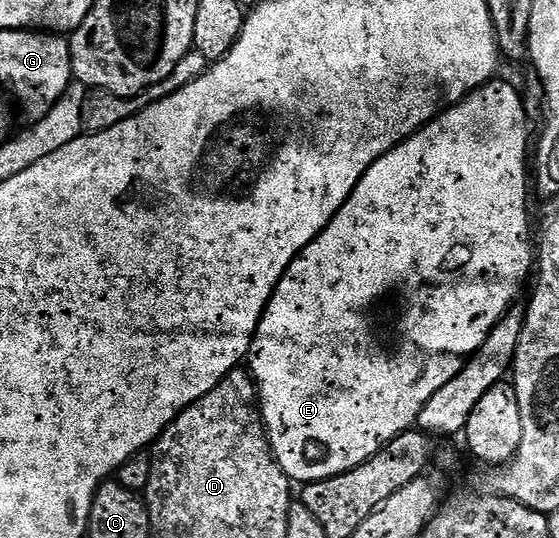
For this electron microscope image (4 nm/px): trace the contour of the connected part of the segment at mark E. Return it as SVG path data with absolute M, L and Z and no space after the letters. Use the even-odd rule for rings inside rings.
M493 79L468 94L463 101L447 106L424 128L378 158L362 175L350 199L346 199L342 208L332 216L332 222L300 252L299 257L292 260L264 308L246 365L256 383L258 408L264 428L268 430L272 453L293 482L311 483L342 475L369 461L398 434L413 428L430 395L446 387L446 383L460 373L465 360L486 343L493 327L517 304L519 297L516 296L528 272L530 277L534 269L534 225L528 222L528 181L530 185L528 113L524 110L524 101L514 86Z

